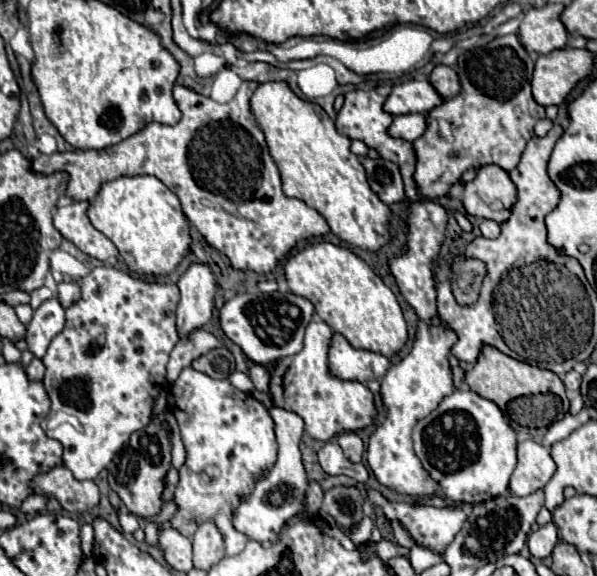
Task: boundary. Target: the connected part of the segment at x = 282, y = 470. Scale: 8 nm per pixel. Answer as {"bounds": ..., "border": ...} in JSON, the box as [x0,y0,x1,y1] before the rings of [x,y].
{"bounds":[234,405,318,541],"border":[[[272,405],[268,409],[268,413],[270,413],[270,417],[274,421],[274,429],[276,429],[278,461],[276,461],[274,469],[270,471],[270,477],[258,481],[252,495],[246,497],[234,513],[234,527],[240,533],[244,533],[248,539],[254,539],[254,541],[276,541],[292,517],[298,517],[302,521],[318,517],[318,513],[310,513],[304,505],[306,491],[308,491],[308,477],[306,477],[300,449],[298,449],[300,437],[304,433],[304,421],[300,421],[300,417],[296,413],[280,409],[276,405]]]}

